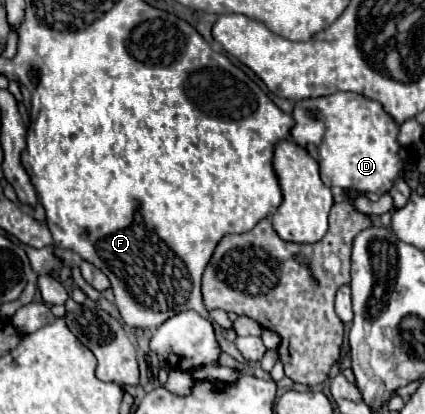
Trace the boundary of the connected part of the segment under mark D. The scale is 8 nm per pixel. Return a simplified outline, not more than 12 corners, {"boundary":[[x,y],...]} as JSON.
{"boundary":[[377,100],[295,104],[291,138],[321,180],[385,194],[409,150]]}

